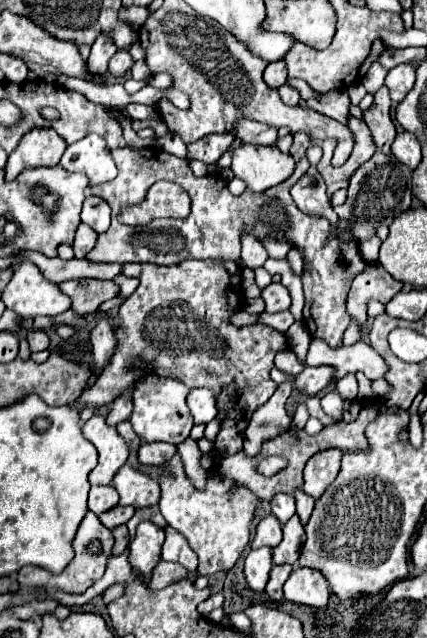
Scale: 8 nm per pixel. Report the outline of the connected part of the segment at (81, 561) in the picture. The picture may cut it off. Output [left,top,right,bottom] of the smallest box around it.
[18,512,114,594]

